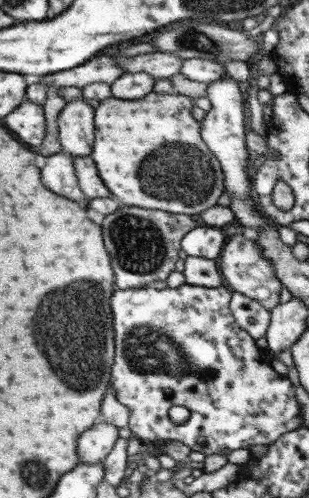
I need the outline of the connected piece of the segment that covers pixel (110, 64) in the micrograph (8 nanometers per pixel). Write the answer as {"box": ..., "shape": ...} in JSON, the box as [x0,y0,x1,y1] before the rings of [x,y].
{"box":[41,55,126,88],"shape":[[[97,55],[80,67],[41,77],[41,81],[49,87],[57,85],[64,88],[68,86],[84,88],[84,86],[94,82],[115,84],[117,79],[125,73],[126,70],[117,60],[109,57],[109,55]]]}

